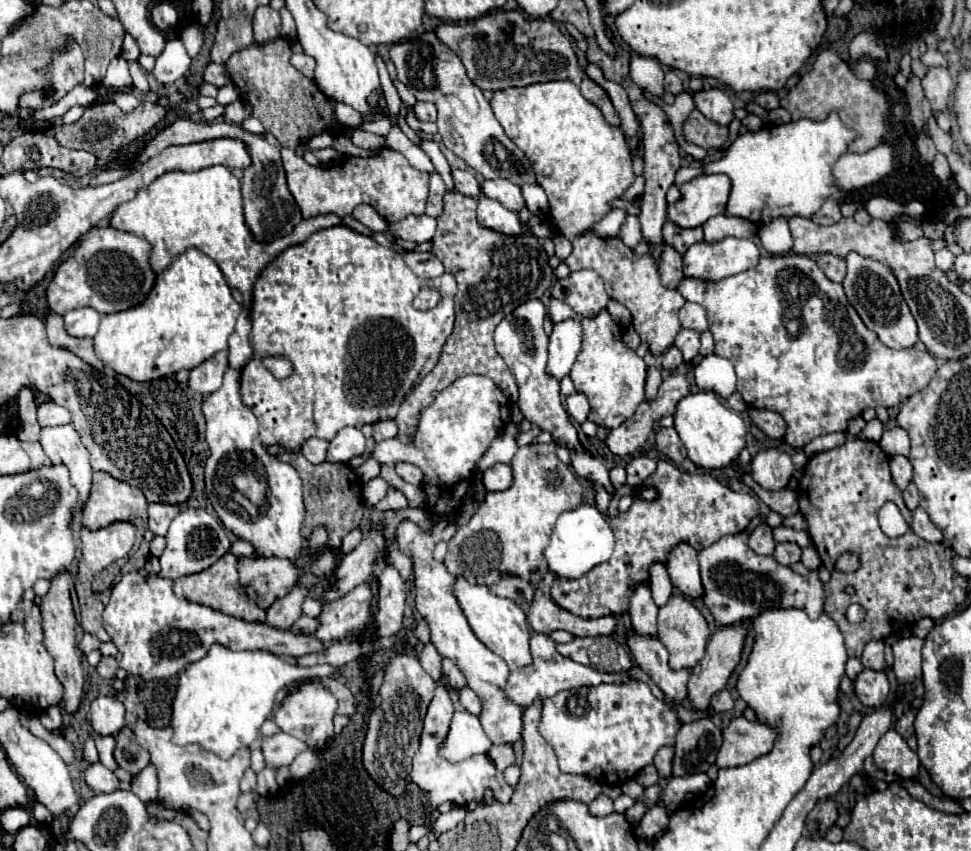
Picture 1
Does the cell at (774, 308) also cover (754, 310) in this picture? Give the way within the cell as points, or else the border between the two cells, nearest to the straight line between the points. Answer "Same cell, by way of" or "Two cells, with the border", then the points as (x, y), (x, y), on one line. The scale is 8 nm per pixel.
Same cell, by way of (764, 301)

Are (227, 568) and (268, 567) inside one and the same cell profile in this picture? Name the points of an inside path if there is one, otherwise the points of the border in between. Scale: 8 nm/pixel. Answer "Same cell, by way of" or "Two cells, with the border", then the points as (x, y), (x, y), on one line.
Two cells, with the border (238, 557), (238, 573), (241, 588), (245, 590), (245, 594), (248, 594), (250, 599), (253, 599), (253, 602), (257, 603), (257, 606), (266, 611)

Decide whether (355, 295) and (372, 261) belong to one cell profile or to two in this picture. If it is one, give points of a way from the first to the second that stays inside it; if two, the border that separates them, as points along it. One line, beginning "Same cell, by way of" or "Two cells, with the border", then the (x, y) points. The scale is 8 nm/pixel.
Same cell, by way of (360, 278)

